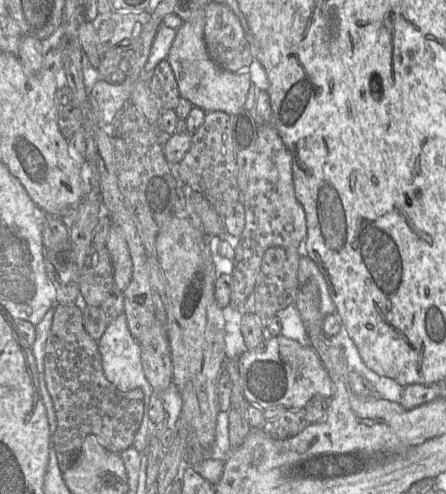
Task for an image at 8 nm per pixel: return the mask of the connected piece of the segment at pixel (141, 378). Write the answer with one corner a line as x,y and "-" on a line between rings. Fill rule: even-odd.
125,312
121,313
107,326
101,339
98,341
98,347
106,378
122,391
140,388
144,393
144,403
149,402
150,405
150,397
154,390
144,374
141,360
141,345
130,332

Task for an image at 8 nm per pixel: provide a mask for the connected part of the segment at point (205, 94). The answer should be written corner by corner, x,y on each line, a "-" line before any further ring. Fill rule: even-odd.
200,8
177,30
170,48
167,60
172,68
178,84
180,97
189,100
193,106
203,109
206,113
211,111
224,111
229,115
237,113
243,108
251,85
250,74
232,73
217,66
210,58
204,42
205,8

